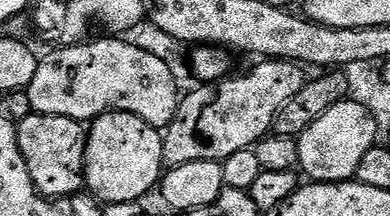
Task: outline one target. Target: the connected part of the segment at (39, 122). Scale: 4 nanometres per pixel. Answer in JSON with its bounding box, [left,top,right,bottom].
[17,112,88,200]

